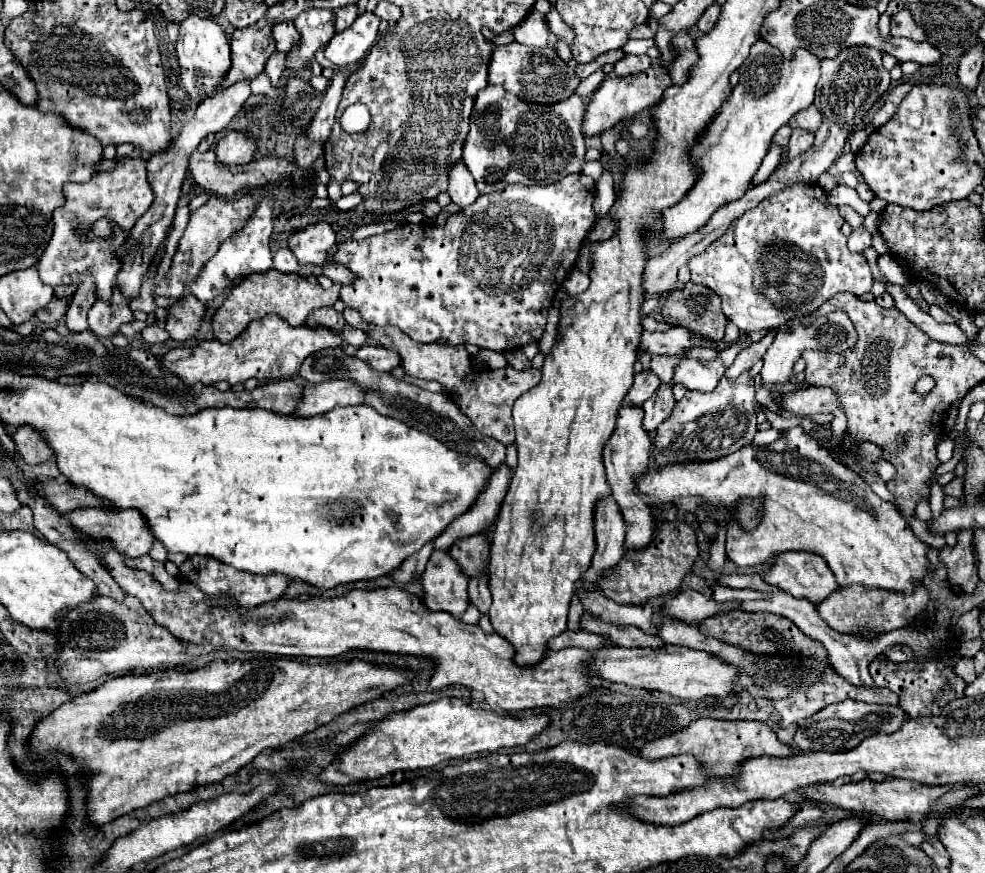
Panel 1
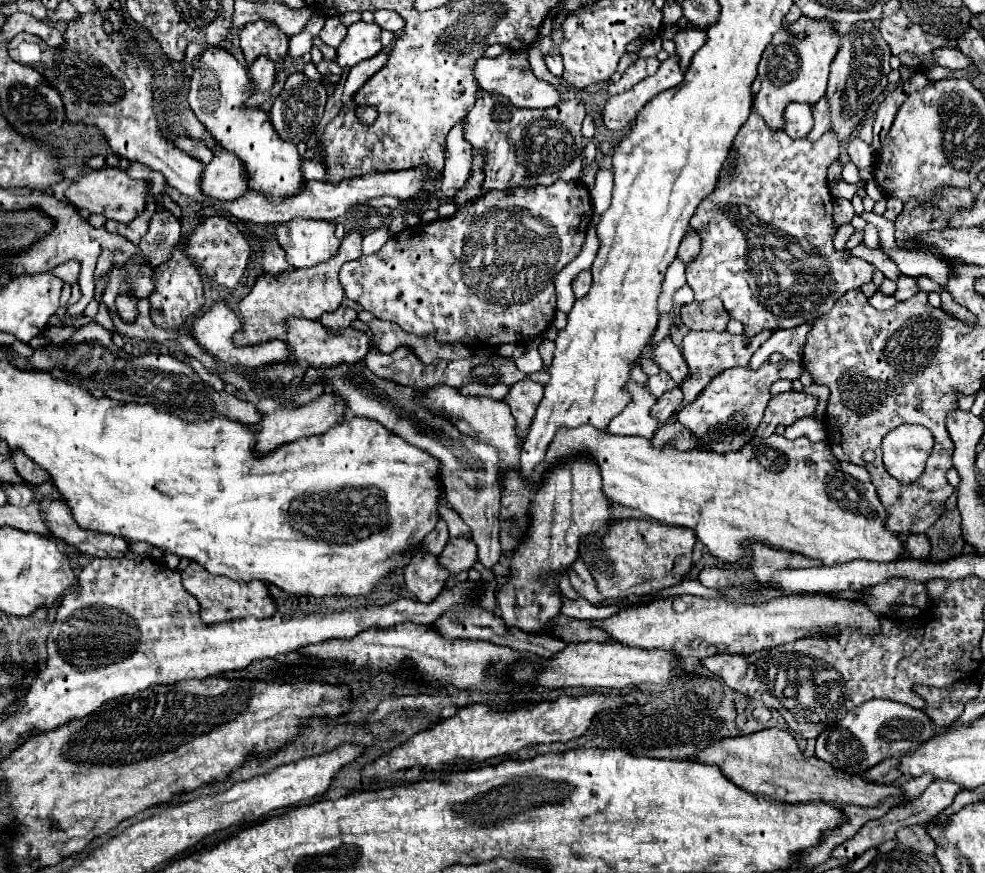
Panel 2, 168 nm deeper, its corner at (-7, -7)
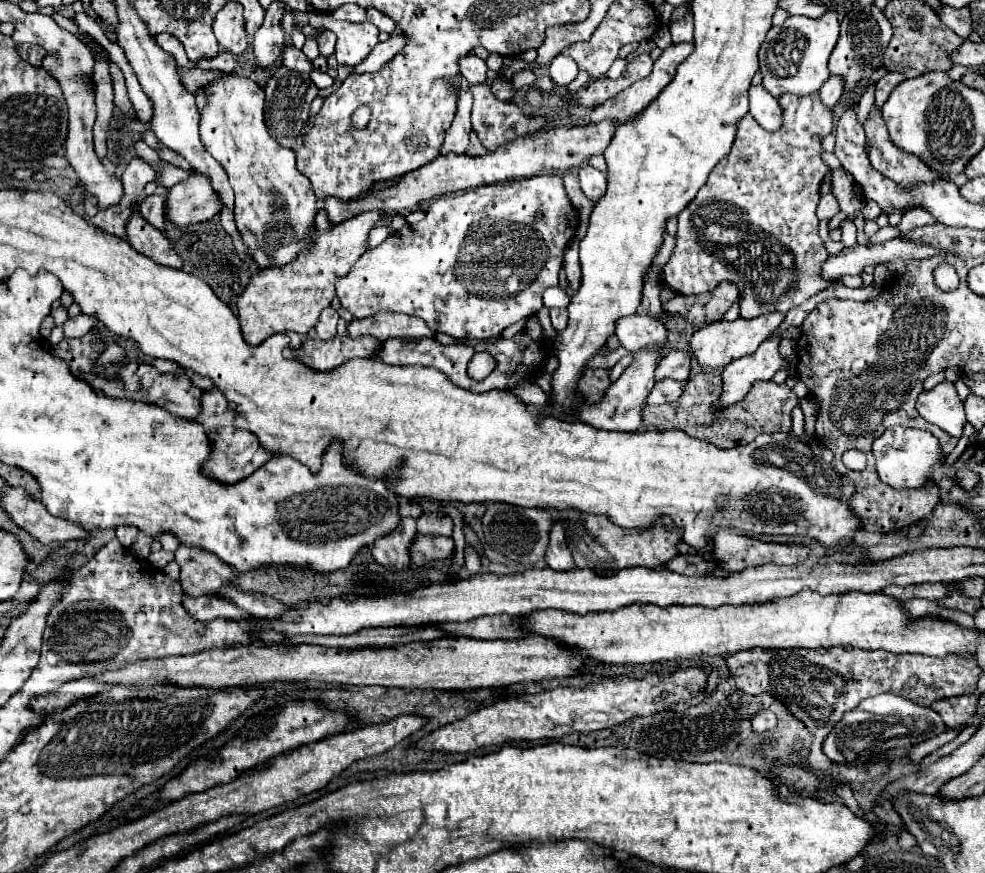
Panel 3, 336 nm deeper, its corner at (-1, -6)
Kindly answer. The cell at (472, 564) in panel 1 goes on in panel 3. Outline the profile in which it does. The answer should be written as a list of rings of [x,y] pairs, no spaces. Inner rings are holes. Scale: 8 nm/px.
[[[416,534],[412,546],[410,546],[410,558],[416,566],[428,564],[432,560],[444,560],[452,554],[454,540],[446,536],[424,536]]]

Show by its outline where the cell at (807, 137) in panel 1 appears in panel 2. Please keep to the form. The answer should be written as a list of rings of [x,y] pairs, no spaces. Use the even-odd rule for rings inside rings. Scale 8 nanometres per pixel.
[[[822,97],[814,107],[814,129],[806,135],[808,141],[818,141],[822,137],[822,133],[826,133],[830,129],[830,111],[828,111],[828,103]]]

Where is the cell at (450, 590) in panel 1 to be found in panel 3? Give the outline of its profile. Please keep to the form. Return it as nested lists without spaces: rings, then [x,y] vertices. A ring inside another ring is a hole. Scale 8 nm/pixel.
[[[402,518],[398,528],[382,538],[378,538],[372,546],[372,556],[388,570],[404,570],[410,564],[410,544],[416,536],[416,520]]]

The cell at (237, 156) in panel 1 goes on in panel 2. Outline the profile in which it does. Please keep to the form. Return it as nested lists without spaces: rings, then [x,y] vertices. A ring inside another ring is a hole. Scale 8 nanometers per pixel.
[[[222,149],[204,169],[202,191],[220,203],[236,201],[248,191],[248,173],[244,163],[234,153]]]

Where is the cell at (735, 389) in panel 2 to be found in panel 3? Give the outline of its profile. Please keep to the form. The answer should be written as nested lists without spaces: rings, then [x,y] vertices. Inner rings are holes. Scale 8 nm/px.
[[[768,338],[766,344],[760,344],[758,350],[750,356],[732,360],[722,372],[724,392],[720,396],[720,404],[736,404],[746,396],[750,386],[756,380],[770,380],[780,368],[786,368],[786,362],[778,354],[778,338]]]

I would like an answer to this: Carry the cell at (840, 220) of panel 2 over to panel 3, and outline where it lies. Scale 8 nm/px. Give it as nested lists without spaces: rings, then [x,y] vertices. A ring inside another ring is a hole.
[[[826,194],[826,196],[820,198],[820,202],[818,202],[818,210],[816,210],[818,220],[834,218],[838,212],[840,212],[840,206],[838,206],[838,200],[834,198],[834,194]]]

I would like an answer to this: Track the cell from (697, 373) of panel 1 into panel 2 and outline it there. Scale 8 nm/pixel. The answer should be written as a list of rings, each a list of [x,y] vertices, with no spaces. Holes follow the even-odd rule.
[[[664,339],[662,343],[658,343],[654,349],[652,349],[652,355],[650,355],[666,373],[670,373],[670,377],[676,381],[676,385],[682,385],[684,381],[688,381],[692,377],[690,369],[688,369],[688,363],[684,361],[684,357],[680,355],[678,347],[670,341],[670,339]]]

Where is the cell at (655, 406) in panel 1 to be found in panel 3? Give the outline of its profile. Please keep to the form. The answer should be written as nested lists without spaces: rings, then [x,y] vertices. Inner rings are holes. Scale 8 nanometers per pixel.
[[[660,380],[652,388],[652,392],[648,396],[648,404],[650,406],[656,406],[656,404],[674,402],[680,394],[682,394],[682,382],[676,382],[676,380]]]

